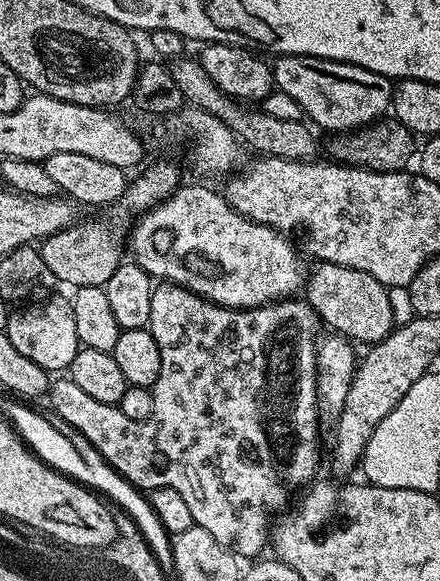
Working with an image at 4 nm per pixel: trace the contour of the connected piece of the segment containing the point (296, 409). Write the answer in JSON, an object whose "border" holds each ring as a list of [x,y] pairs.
{"border":[[[158,283],[155,284],[152,295],[152,315],[148,328],[152,339],[156,339],[156,347],[160,347],[160,375],[152,390],[152,415],[148,415],[148,419],[143,421],[128,419],[128,415],[124,415],[124,411],[120,411],[117,405],[100,403],[92,399],[85,391],[80,391],[80,387],[76,387],[76,383],[72,383],[66,375],[59,376],[62,377],[59,381],[57,378],[50,382],[48,398],[50,397],[50,405],[54,408],[53,416],[64,419],[76,431],[80,431],[80,435],[84,435],[84,439],[88,439],[88,443],[96,447],[96,451],[106,460],[107,464],[139,490],[149,491],[160,487],[172,487],[172,491],[180,491],[180,495],[184,495],[184,503],[188,503],[188,508],[192,510],[195,525],[204,527],[204,531],[208,531],[208,535],[212,535],[216,543],[220,543],[239,558],[257,558],[261,554],[258,552],[265,545],[267,548],[268,538],[272,533],[270,516],[278,512],[281,514],[291,504],[295,494],[303,487],[309,486],[316,477],[314,472],[318,469],[318,413],[320,414],[318,404],[318,342],[320,340],[318,329],[320,330],[320,322],[318,315],[312,306],[302,299],[269,301],[268,304],[258,305],[254,309],[229,309],[223,305],[217,305],[215,301],[204,299],[179,285]]]}

